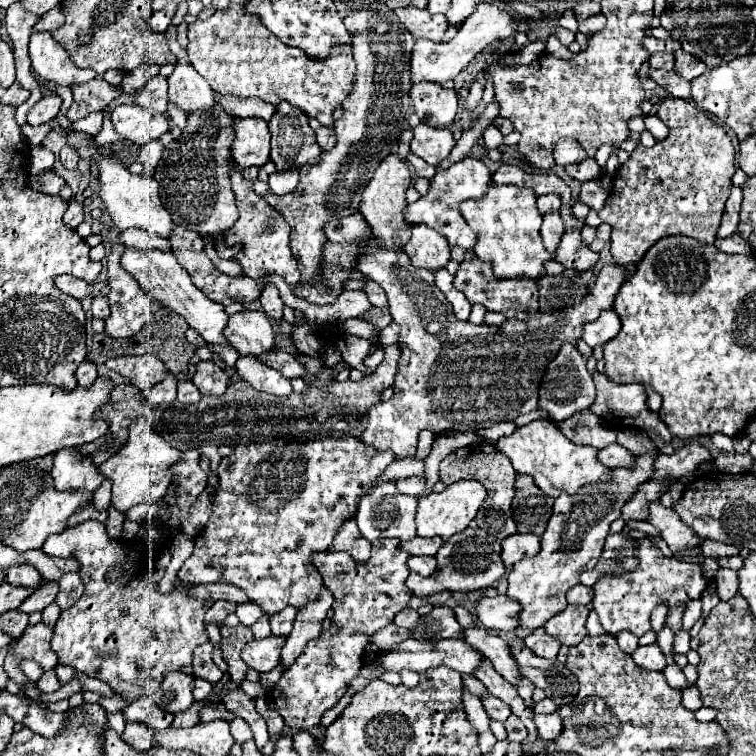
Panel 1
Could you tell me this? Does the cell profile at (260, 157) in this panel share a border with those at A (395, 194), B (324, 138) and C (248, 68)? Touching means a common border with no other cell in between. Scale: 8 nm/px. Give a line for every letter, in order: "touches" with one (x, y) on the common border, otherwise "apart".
A: apart
B: apart
C: apart

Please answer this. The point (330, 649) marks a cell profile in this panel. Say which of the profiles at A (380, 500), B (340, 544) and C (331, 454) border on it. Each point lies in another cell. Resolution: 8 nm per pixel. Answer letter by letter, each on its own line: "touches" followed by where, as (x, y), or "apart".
A: touches (387, 538)
B: touches (351, 557)
C: touches (314, 564)

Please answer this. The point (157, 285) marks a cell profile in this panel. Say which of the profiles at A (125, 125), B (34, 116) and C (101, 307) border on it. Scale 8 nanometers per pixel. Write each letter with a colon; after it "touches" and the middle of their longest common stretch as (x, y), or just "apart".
A: apart
B: apart
C: apart

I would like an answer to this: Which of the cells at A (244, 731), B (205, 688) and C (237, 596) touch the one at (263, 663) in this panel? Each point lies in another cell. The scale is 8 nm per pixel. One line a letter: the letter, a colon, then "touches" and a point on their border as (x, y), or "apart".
A: apart
B: apart
C: apart

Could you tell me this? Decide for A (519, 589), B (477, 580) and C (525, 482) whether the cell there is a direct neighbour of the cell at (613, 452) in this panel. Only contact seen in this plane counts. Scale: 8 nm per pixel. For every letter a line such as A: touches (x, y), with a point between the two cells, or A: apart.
A: touches (626, 468)
B: apart
C: apart

